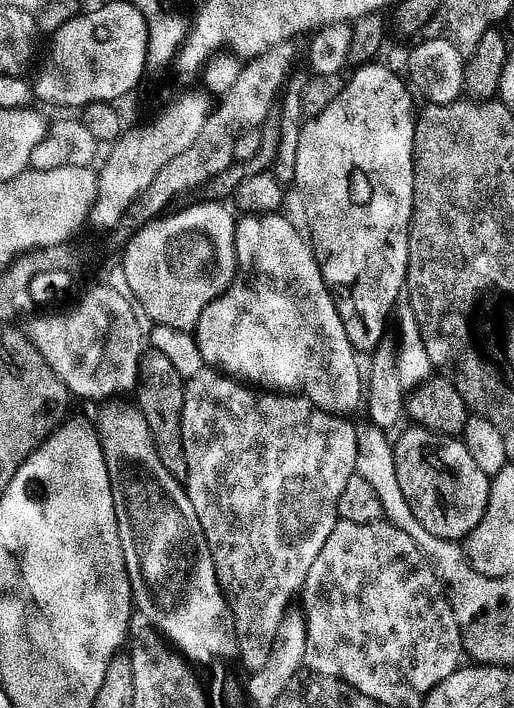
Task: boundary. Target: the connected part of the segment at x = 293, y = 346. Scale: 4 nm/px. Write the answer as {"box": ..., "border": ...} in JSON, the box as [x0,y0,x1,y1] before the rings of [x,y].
{"box":[194,214,362,414],"border":[[[248,214],[243,217],[244,220],[236,228],[236,264],[240,267],[240,272],[244,277],[233,286],[232,289],[221,291],[216,299],[204,307],[200,320],[196,323],[194,329],[194,339],[200,357],[204,360],[205,365],[209,369],[215,370],[233,380],[243,382],[245,385],[251,386],[256,390],[263,390],[268,394],[291,394],[294,396],[303,396],[305,400],[309,400],[315,408],[321,408],[324,412],[333,414],[348,414],[344,412],[352,412],[360,404],[360,388],[356,383],[361,383],[362,377],[354,367],[352,359],[358,356],[355,349],[352,348],[350,341],[345,334],[343,327],[336,326],[336,329],[329,334],[328,340],[324,337],[324,332],[320,329],[318,321],[312,317],[312,312],[308,309],[308,304],[302,297],[296,293],[296,268],[292,265],[292,259],[295,256],[308,256],[310,252],[309,245],[302,239],[301,233],[296,231],[296,227],[289,222],[287,215],[284,214]]]}

